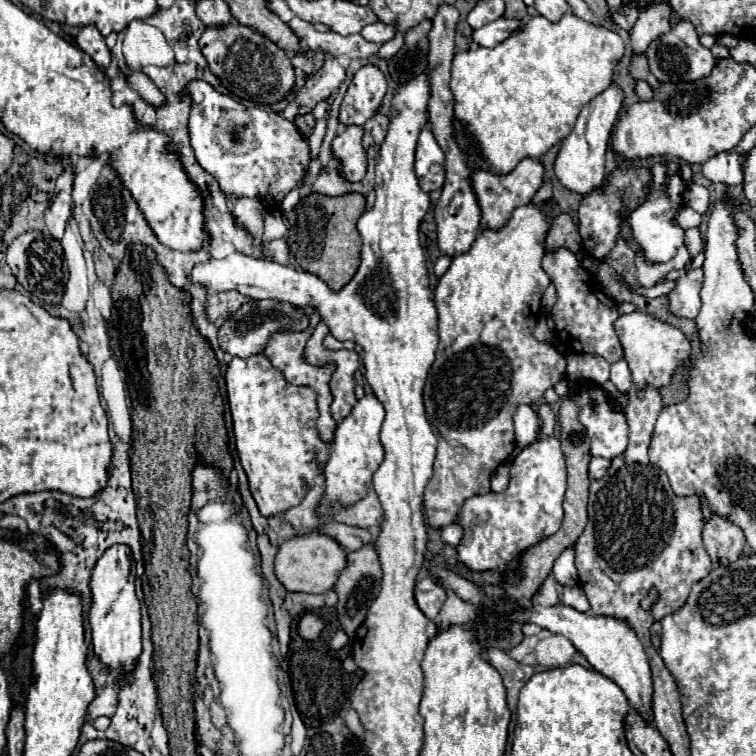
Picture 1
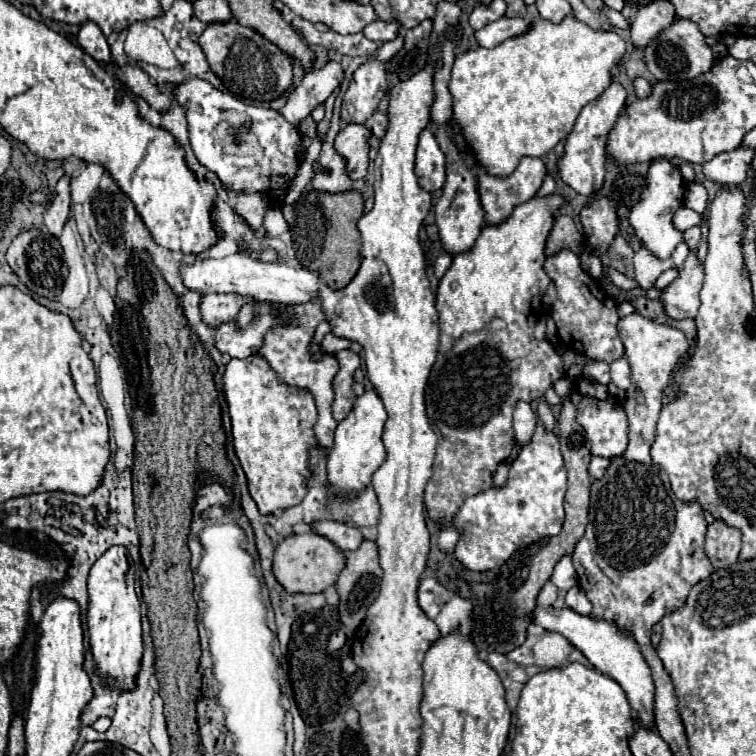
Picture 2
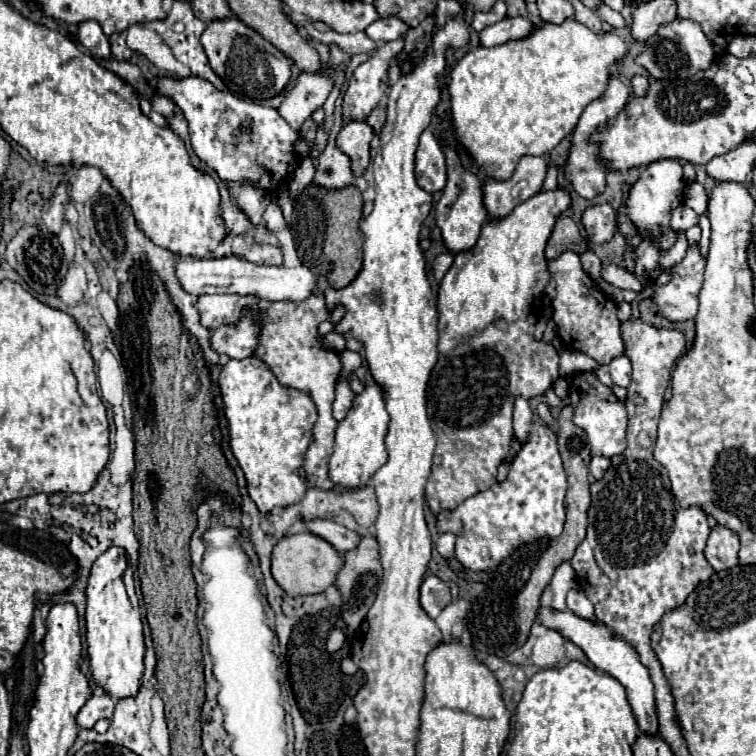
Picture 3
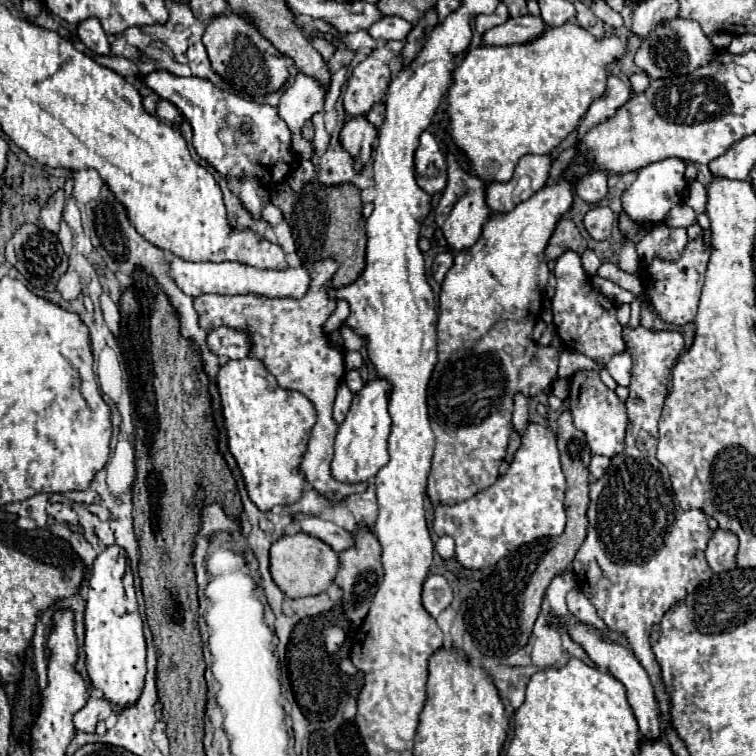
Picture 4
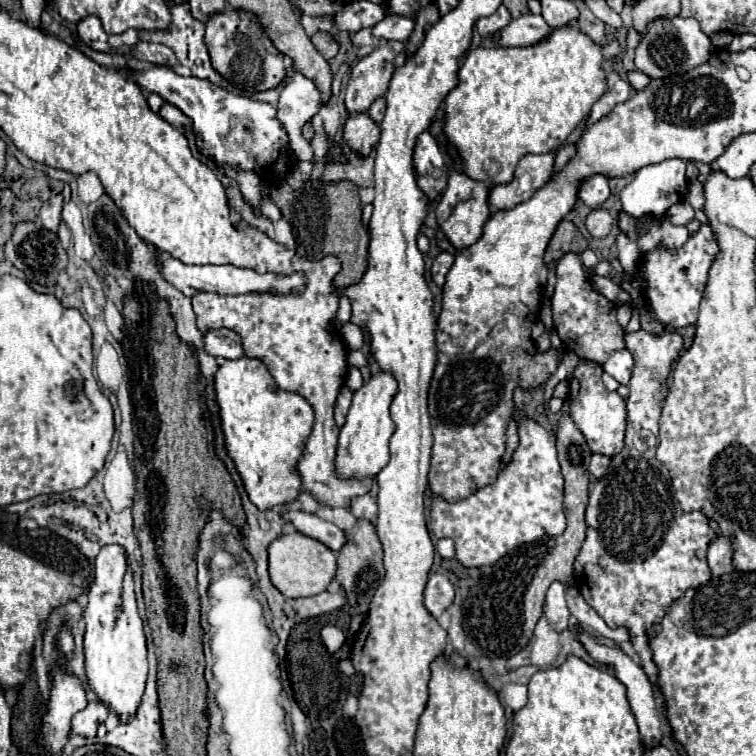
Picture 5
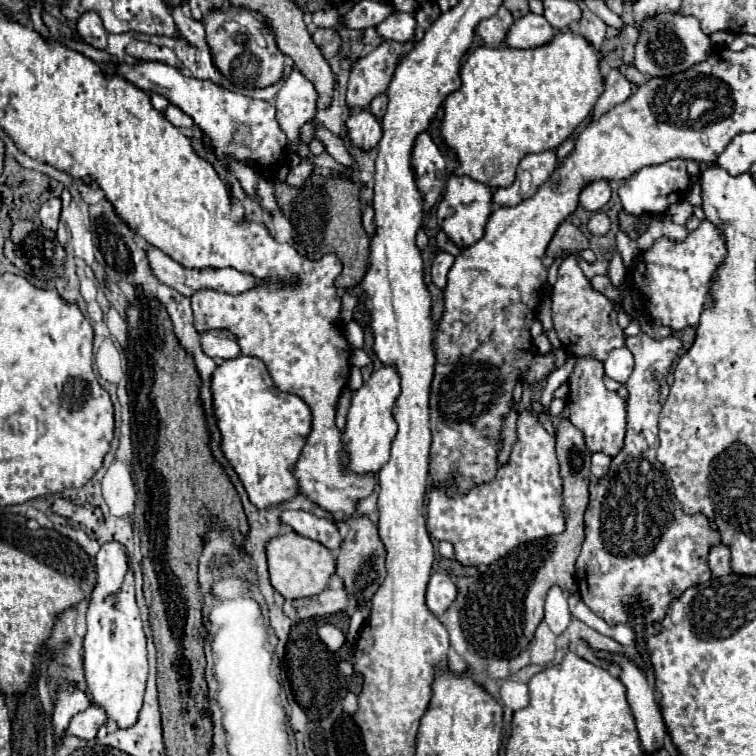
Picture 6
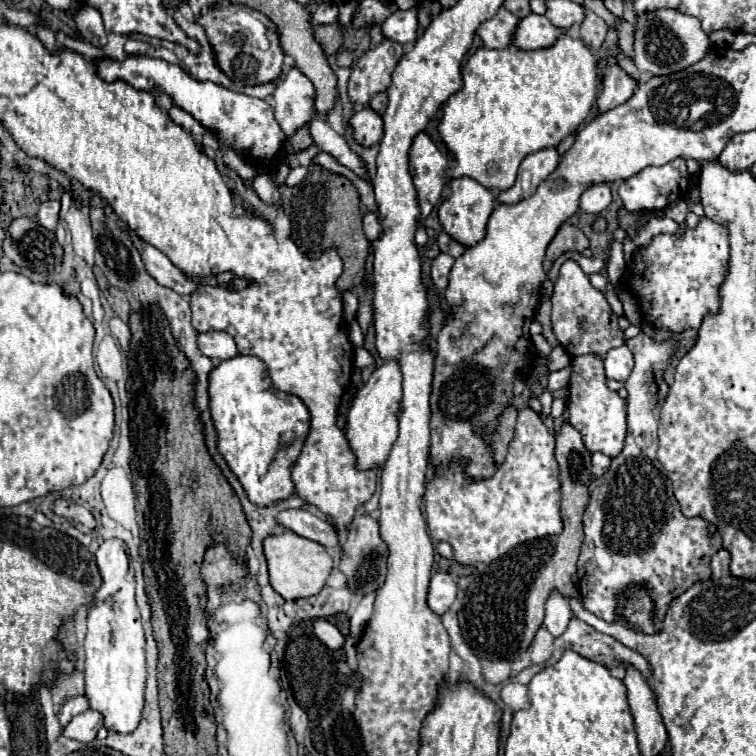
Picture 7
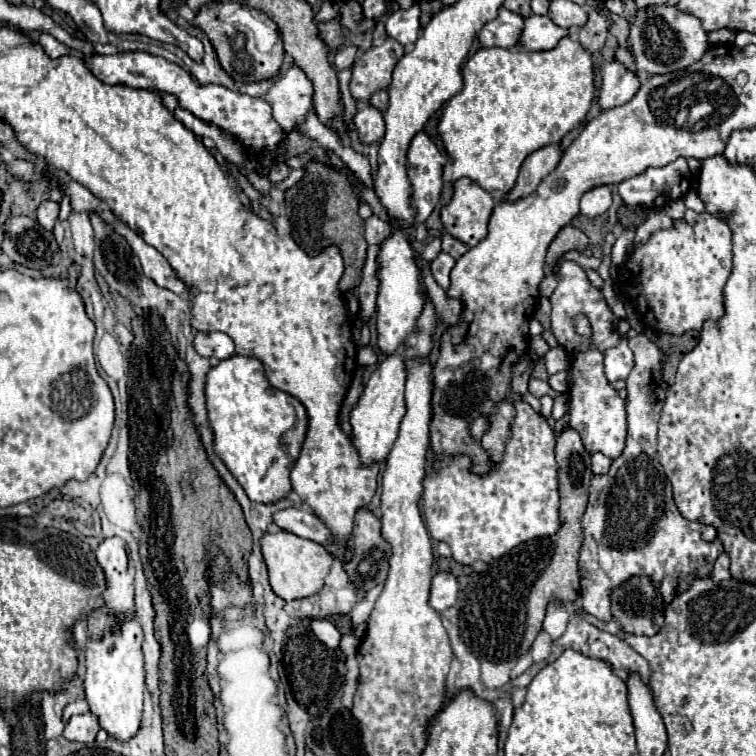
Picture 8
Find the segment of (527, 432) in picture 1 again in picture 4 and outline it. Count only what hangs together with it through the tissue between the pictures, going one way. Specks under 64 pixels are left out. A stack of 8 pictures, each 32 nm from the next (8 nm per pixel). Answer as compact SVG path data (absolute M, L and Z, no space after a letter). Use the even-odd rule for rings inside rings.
M516 394L514 398L514 430L522 436L524 430L530 424L530 414L528 414L528 400L522 394Z

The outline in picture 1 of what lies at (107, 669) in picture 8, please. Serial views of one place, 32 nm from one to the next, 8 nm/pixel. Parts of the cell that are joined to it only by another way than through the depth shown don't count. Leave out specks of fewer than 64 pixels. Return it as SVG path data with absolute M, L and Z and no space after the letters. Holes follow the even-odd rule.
M114 544L96 562L92 572L92 606L90 606L90 626L92 626L92 646L108 670L120 668L130 672L136 656L142 652L142 632L140 632L140 602L130 584L132 556L130 546Z

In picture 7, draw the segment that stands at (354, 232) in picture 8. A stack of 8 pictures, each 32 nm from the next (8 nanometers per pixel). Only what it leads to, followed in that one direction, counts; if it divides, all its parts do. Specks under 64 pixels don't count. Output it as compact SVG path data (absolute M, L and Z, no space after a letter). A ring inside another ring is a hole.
M312 164L306 180L298 188L294 188L294 202L288 202L286 210L290 210L288 216L296 224L294 244L300 248L300 252L308 258L318 258L322 252L334 248L344 262L344 272L336 280L336 288L340 292L346 292L360 286L364 280L370 242L366 240L362 230L360 194L356 186L344 176L326 174L320 166Z

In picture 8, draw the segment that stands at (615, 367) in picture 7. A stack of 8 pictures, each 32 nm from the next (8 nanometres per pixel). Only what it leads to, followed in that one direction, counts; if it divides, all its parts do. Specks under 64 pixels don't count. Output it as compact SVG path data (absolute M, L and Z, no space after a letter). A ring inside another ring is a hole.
M622 340L618 346L610 348L606 354L604 354L604 368L606 368L606 378L610 382L614 380L626 380L630 370L634 366L634 360L632 360L632 352L626 344L626 340Z

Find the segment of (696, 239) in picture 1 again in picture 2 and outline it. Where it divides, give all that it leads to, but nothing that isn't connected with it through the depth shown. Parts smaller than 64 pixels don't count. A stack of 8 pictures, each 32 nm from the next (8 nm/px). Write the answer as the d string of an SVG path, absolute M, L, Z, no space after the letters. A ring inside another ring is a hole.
M700 226L688 228L688 230L684 232L684 242L688 244L688 248L690 248L692 252L696 252L698 246L700 246Z

